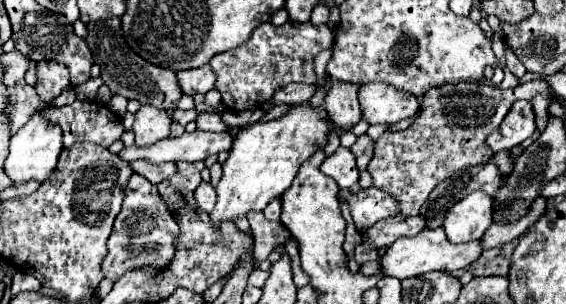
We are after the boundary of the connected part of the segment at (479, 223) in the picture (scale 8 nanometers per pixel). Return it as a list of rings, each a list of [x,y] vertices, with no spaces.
[[[472,192],[456,202],[444,220],[444,230],[450,242],[480,240],[484,230],[492,224],[492,196],[484,192]]]

